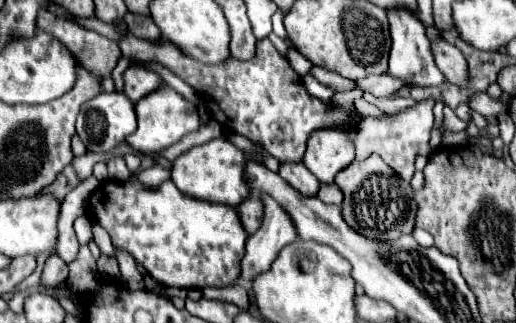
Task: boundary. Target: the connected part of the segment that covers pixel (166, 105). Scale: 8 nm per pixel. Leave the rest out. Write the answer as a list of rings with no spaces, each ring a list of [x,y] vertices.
[[[161,86],[157,88],[157,92],[151,92],[149,96],[143,96],[139,102],[135,102],[135,114],[137,114],[139,128],[131,136],[127,136],[125,142],[135,152],[141,152],[141,154],[161,152],[171,144],[177,144],[185,134],[195,132],[199,128],[197,108],[169,86]]]

